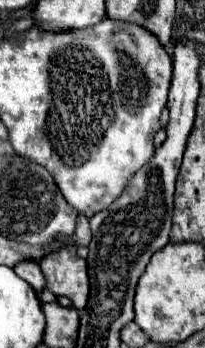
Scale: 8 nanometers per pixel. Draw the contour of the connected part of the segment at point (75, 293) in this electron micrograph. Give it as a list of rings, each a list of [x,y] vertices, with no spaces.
[[[58,249],[48,253],[38,265],[44,273],[48,291],[56,297],[68,297],[78,311],[86,307],[90,283],[84,259],[72,255],[68,249]]]

